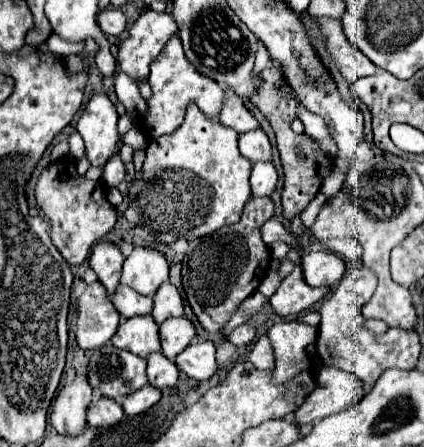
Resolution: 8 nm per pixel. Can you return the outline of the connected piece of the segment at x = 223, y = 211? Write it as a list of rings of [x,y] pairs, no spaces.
[[[190,104],[176,132],[148,144],[142,178],[134,178],[126,192],[128,208],[124,210],[124,218],[134,226],[144,226],[158,240],[164,234],[194,240],[226,224],[236,224],[244,204],[252,196],[248,192],[252,162],[240,156],[236,140],[236,132],[224,128],[218,120],[208,120],[196,104]]]

